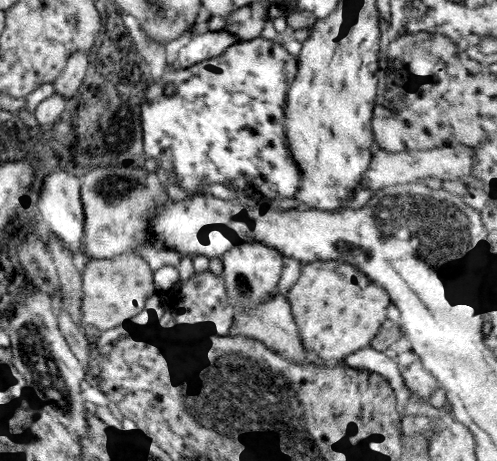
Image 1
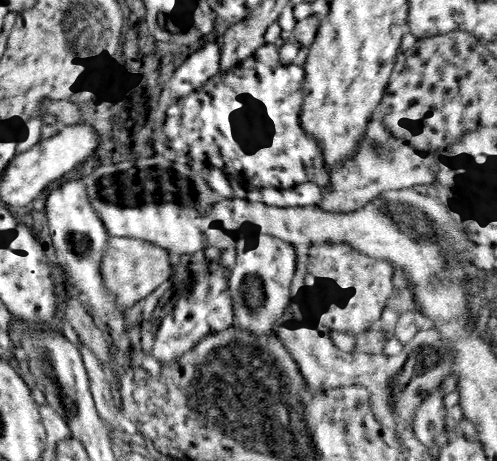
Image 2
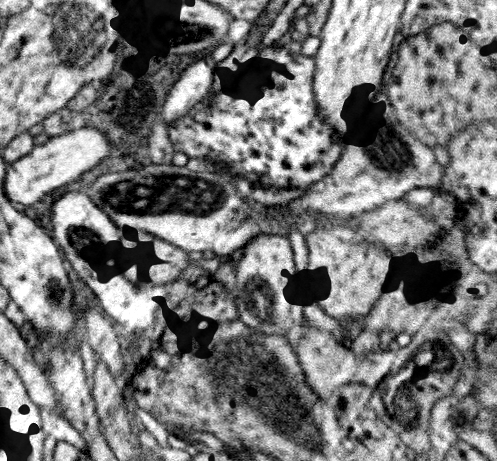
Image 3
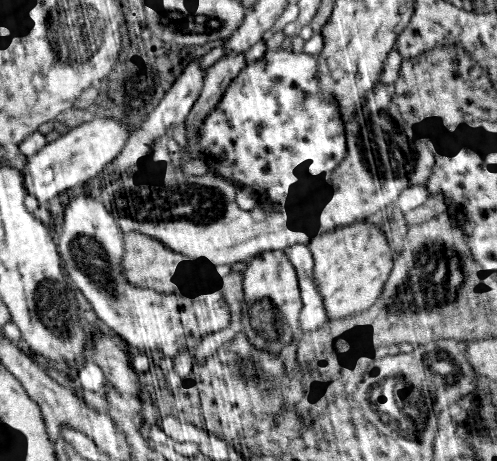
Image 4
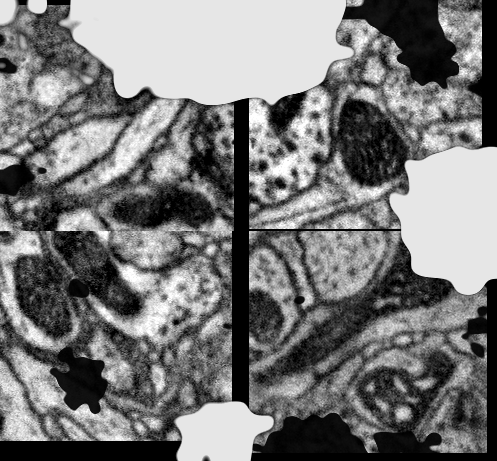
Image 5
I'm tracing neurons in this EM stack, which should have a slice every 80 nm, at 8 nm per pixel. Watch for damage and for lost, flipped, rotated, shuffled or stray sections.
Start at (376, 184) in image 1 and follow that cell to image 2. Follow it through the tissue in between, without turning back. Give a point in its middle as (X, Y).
(380, 163)

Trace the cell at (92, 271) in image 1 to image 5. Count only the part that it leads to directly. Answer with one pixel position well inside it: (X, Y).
(135, 238)

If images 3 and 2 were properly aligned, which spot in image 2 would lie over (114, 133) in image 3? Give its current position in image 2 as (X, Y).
(119, 124)

